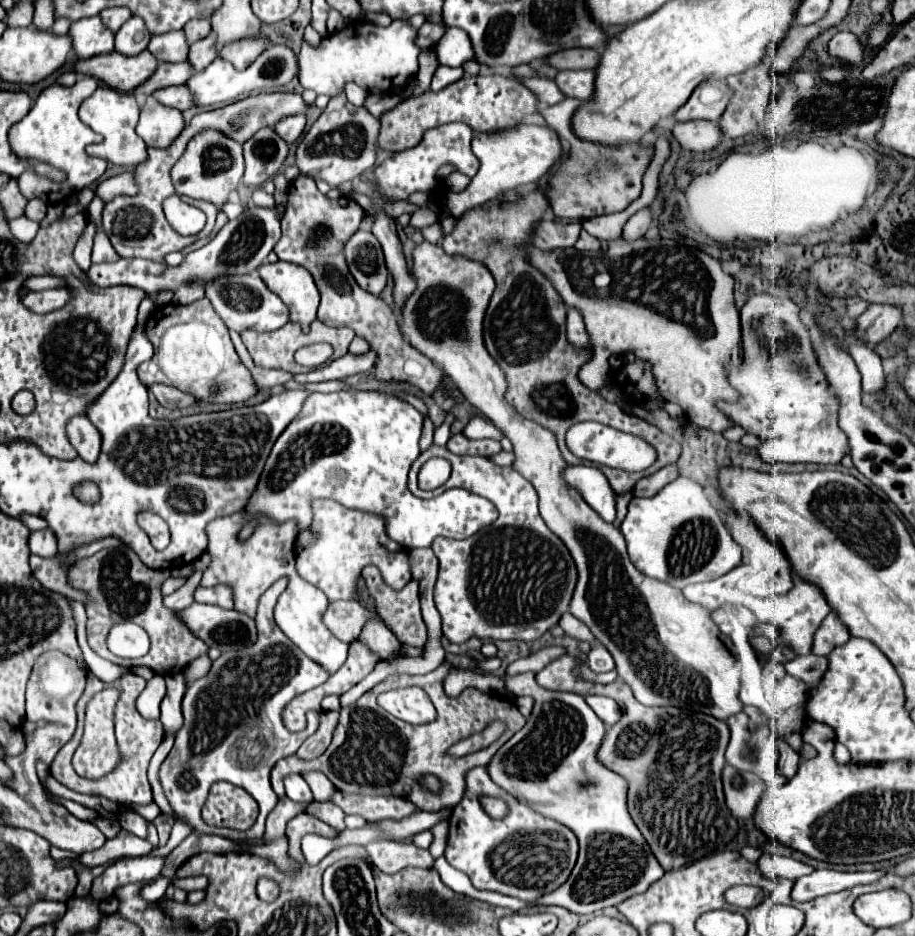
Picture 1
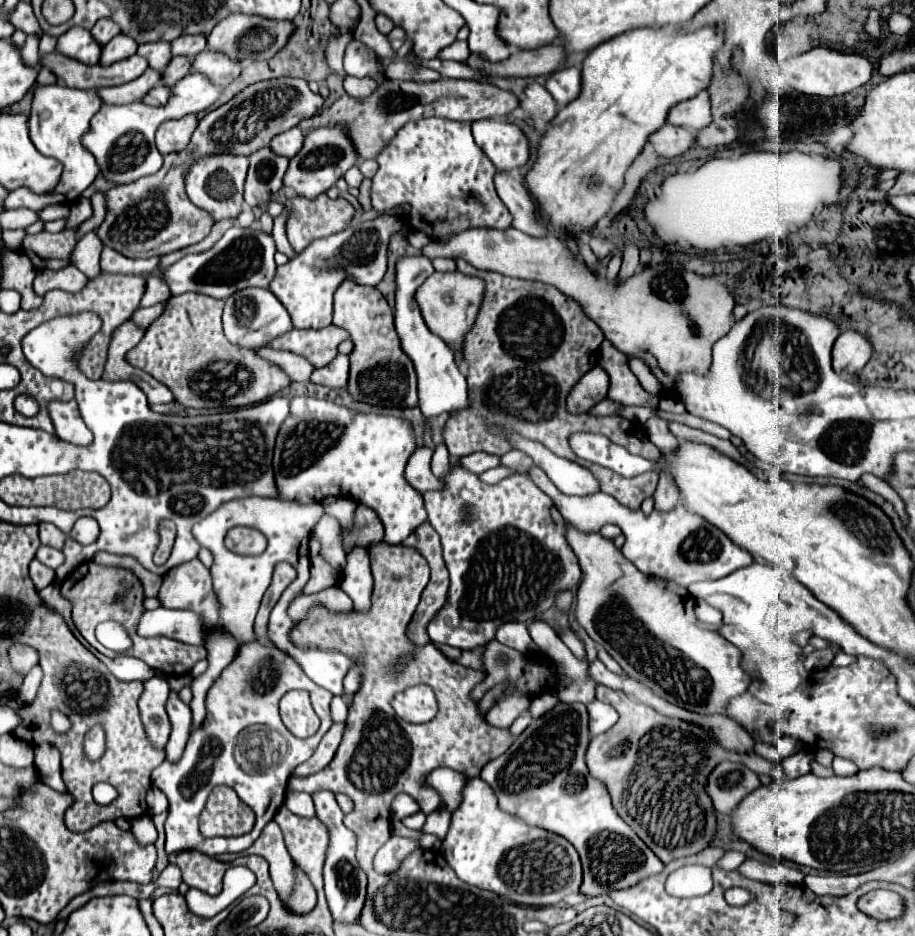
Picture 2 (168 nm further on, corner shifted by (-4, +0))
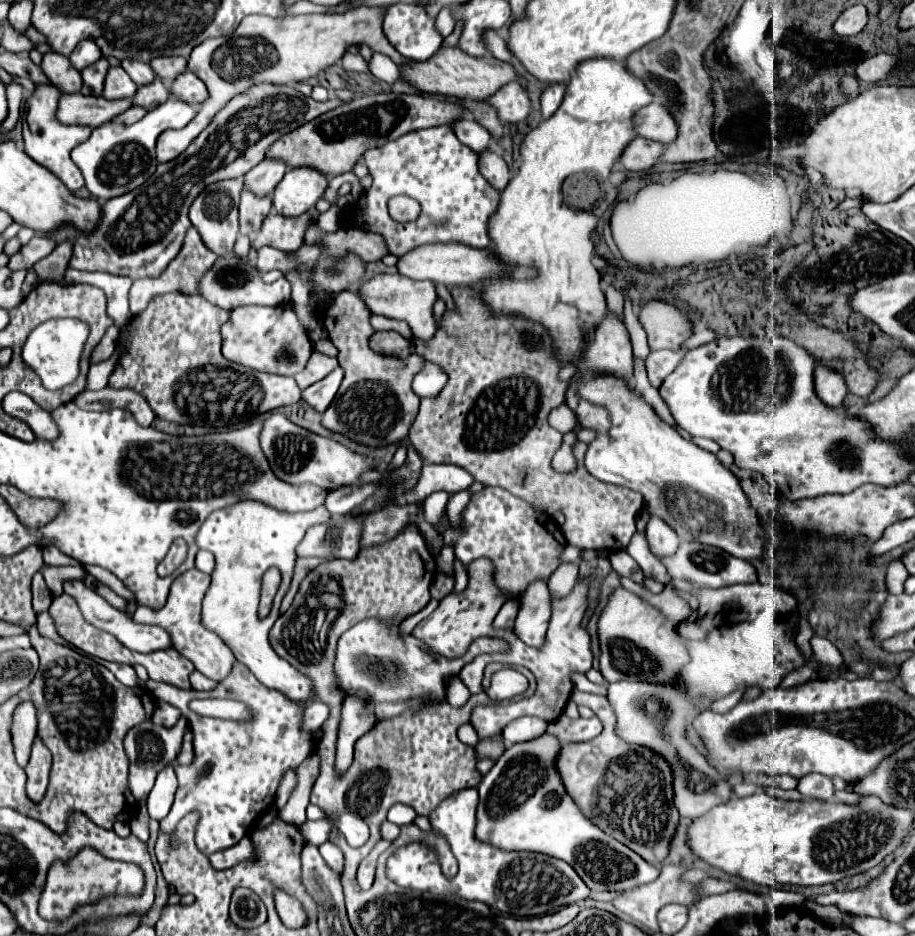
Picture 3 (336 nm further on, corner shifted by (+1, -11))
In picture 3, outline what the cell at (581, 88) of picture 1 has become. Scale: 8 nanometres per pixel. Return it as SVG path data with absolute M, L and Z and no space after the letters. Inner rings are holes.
M551 84L541 94L541 114L543 118L551 118L555 110L561 106L565 96L565 84Z

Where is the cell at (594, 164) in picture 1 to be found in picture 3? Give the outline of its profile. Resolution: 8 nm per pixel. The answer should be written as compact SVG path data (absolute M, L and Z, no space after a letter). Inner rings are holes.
M519 82L505 84L501 92L493 94L489 98L489 104L493 104L499 112L499 118L509 124L523 122L531 114L531 100L527 90Z

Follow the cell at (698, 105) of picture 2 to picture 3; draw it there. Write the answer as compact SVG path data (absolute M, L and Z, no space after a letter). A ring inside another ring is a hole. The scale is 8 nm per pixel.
M651 102L635 116L637 134L657 142L673 142L677 138L677 120L673 120L669 108L659 102Z

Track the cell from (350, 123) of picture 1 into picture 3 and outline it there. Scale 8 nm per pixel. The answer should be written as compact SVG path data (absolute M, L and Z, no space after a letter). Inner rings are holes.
M291 168L273 190L273 206L283 216L301 216L315 208L329 180L315 168Z

